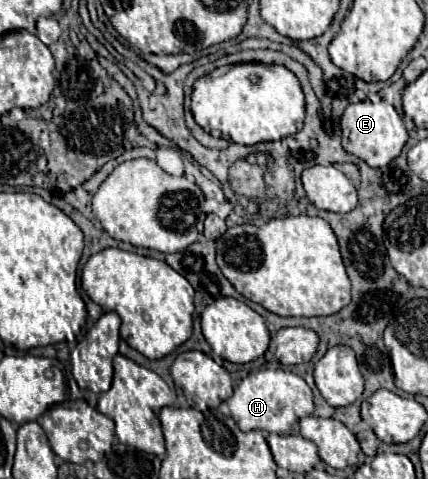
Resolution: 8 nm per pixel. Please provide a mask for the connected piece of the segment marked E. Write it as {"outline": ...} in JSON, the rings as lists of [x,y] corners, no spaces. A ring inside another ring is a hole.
{"outline":[[[366,99],[366,101],[358,101],[358,103],[348,105],[340,119],[340,127],[344,149],[348,153],[360,157],[362,161],[366,161],[373,168],[386,167],[392,159],[396,159],[400,155],[404,143],[408,141],[408,131],[404,127],[400,115],[386,101],[372,103]]]}

